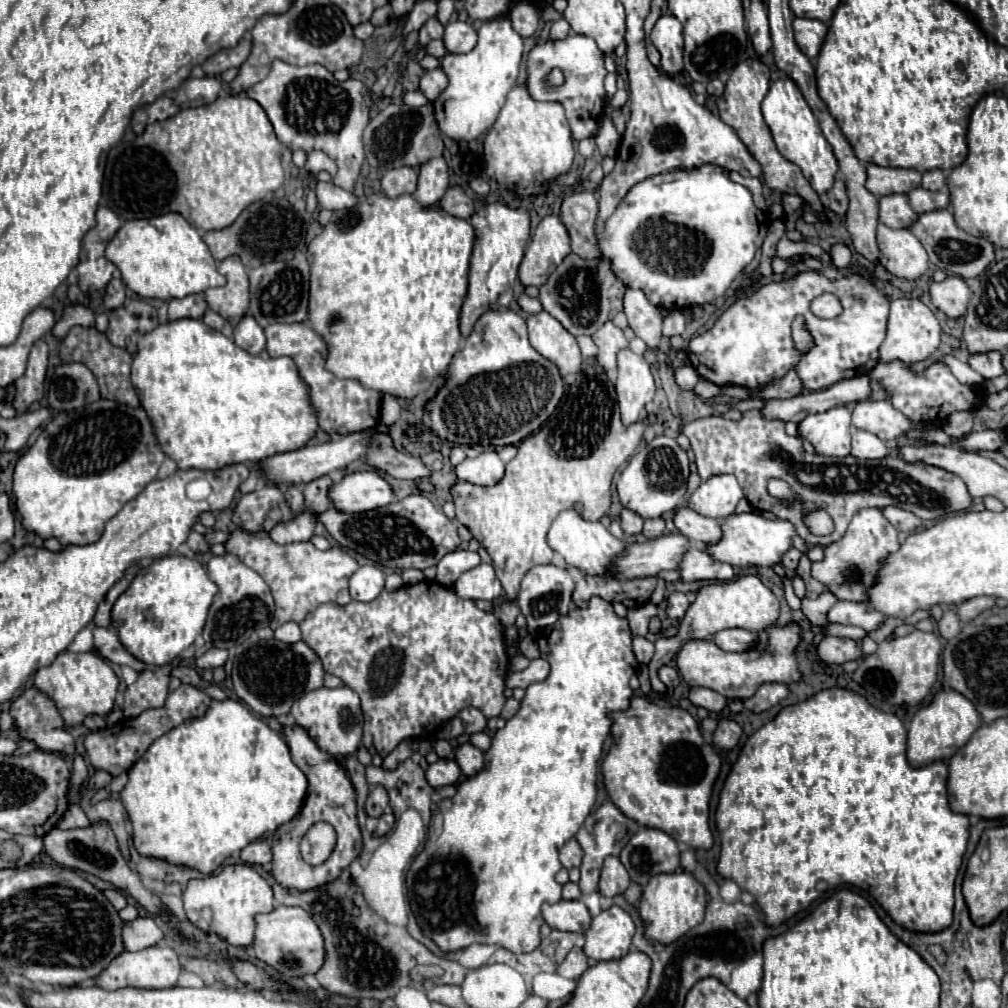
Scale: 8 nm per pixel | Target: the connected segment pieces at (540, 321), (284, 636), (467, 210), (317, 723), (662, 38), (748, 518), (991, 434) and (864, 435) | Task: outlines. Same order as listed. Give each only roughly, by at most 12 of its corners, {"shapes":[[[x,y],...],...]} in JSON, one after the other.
{"shapes":[[[548,312],[526,322],[530,344],[562,370],[582,368],[576,338]],[[286,622],[274,630],[274,638],[294,644],[302,638],[296,622]],[[460,186],[446,190],[440,206],[456,218],[470,220],[472,198]],[[318,688],[292,704],[294,724],[344,758],[362,740],[358,694]],[[662,14],[650,40],[662,72],[682,72],[682,24]],[[732,514],[710,554],[732,566],[774,566],[792,548],[784,518]],[[994,430],[970,432],[954,440],[966,450],[998,450],[1000,434]],[[852,432],[852,456],[884,458],[886,444],[872,432]]]}

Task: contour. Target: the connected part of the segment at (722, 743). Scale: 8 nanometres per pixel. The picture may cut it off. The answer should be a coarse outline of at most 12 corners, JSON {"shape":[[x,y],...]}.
{"shape":[[720,718],[714,744],[730,750],[738,744],[742,728]]}

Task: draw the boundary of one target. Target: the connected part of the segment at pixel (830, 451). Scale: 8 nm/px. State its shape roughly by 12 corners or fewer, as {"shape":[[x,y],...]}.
{"shape":[[846,406],[806,416],[800,436],[822,456],[848,456]]}

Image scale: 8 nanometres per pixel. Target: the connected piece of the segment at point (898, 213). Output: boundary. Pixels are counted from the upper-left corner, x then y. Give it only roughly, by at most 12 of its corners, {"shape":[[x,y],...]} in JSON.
{"shape":[[904,194],[878,200],[880,222],[906,228],[916,218]]}

